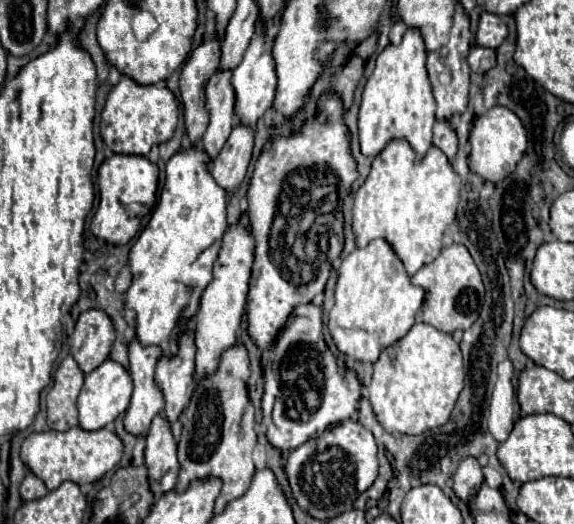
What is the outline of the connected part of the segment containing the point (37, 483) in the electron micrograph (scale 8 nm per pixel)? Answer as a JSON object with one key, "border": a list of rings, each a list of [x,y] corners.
{"border":[[[28,473],[26,479],[22,481],[20,485],[20,497],[24,501],[34,501],[34,499],[40,499],[48,493],[48,489],[44,487],[44,483],[34,475],[34,473]]]}

